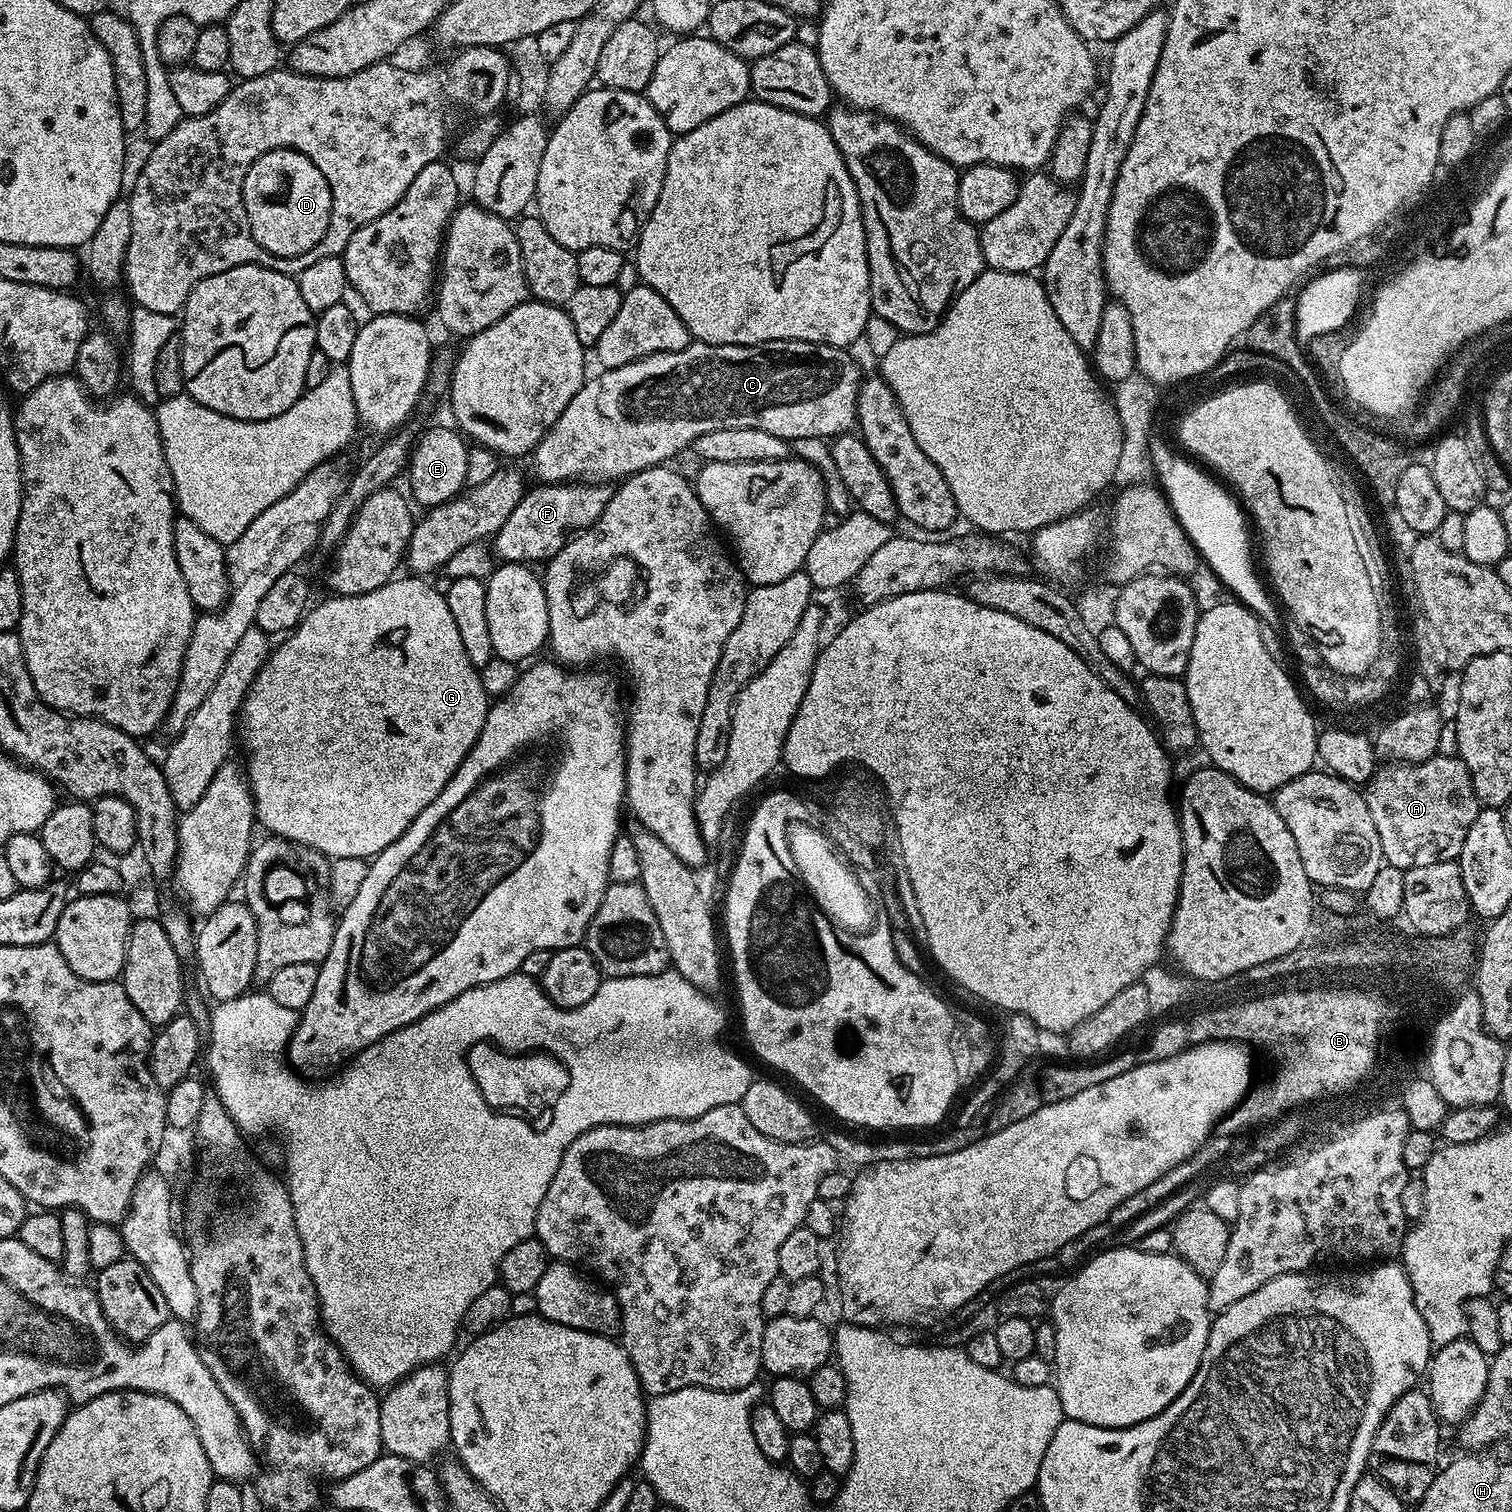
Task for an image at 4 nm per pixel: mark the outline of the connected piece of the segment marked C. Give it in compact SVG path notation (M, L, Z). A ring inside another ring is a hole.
M771 340L761 344L702 344L689 342L685 348L677 352L659 352L641 360L630 362L626 366L604 368L596 377L585 379L583 386L570 398L570 406L562 410L558 422L550 426L550 430L538 442L538 446L530 453L532 472L537 476L540 484L562 484L565 482L613 482L621 478L633 476L647 468L663 465L671 456L679 454L683 448L687 449L698 437L710 430L722 430L734 426L754 426L754 430L767 430L770 434L778 434L778 438L791 441L796 438L814 438L823 436L835 438L851 433L857 427L856 403L862 373L858 365L852 361L851 351L835 348L829 344L811 344L801 340Z

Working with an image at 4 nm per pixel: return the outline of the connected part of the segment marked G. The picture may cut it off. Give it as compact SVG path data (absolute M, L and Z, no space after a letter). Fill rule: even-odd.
M393 578L388 583L378 586L378 590L370 590L361 596L333 595L331 597L332 600L322 601L317 608L316 605L309 607L308 611L304 614L303 620L281 639L284 641L277 648L275 645L269 651L268 660L262 666L262 670L258 670L258 674L254 678L250 690L244 695L244 702L241 704L238 713L238 736L239 739L244 739L244 752L248 755L248 781L246 781L246 784L252 793L252 802L256 805L255 819L258 821L259 827L261 824L268 831L265 833L271 834L273 837L290 840L294 844L304 844L308 848L318 850L333 861L342 858L368 860L371 857L377 856L382 850L386 850L386 846L390 846L390 842L397 840L408 829L410 822L414 822L414 818L418 818L418 814L422 814L422 810L426 810L426 806L430 806L430 802L434 802L434 798L438 798L438 794L442 794L446 782L450 782L450 778L458 770L458 766L468 757L470 750L478 742L478 734L482 734L482 726L486 722L486 714L490 707L490 697L486 694L486 690L482 690L479 671L470 662L470 658L466 658L466 650L462 647L462 637L458 634L458 626L454 623L454 618L450 614L448 597L437 594L427 579L400 579Z

